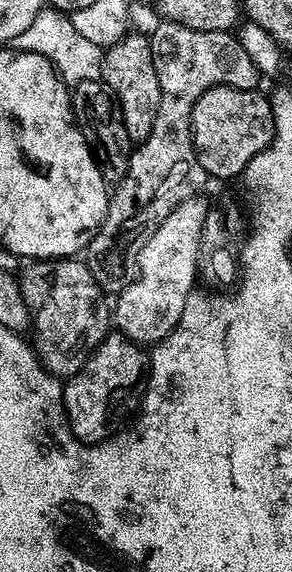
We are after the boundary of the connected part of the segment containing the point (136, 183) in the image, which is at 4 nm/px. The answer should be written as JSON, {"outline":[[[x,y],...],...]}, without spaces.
{"outline":[[[158,21],[153,34],[149,38],[151,52],[155,60],[155,72],[159,76],[161,99],[159,100],[159,116],[155,120],[155,128],[151,128],[151,136],[146,142],[140,143],[129,155],[129,169],[124,178],[116,183],[115,189],[109,195],[109,207],[100,226],[92,231],[83,251],[83,261],[88,266],[91,276],[99,284],[99,288],[106,295],[117,296],[122,290],[132,284],[137,268],[137,257],[147,244],[147,240],[171,216],[173,209],[183,200],[194,197],[207,175],[199,164],[197,154],[193,150],[193,129],[191,116],[199,96],[207,92],[212,86],[234,86],[240,90],[258,89],[259,73],[251,57],[243,50],[243,44],[232,33],[220,30],[219,32],[203,32],[181,26],[177,22]]]}

